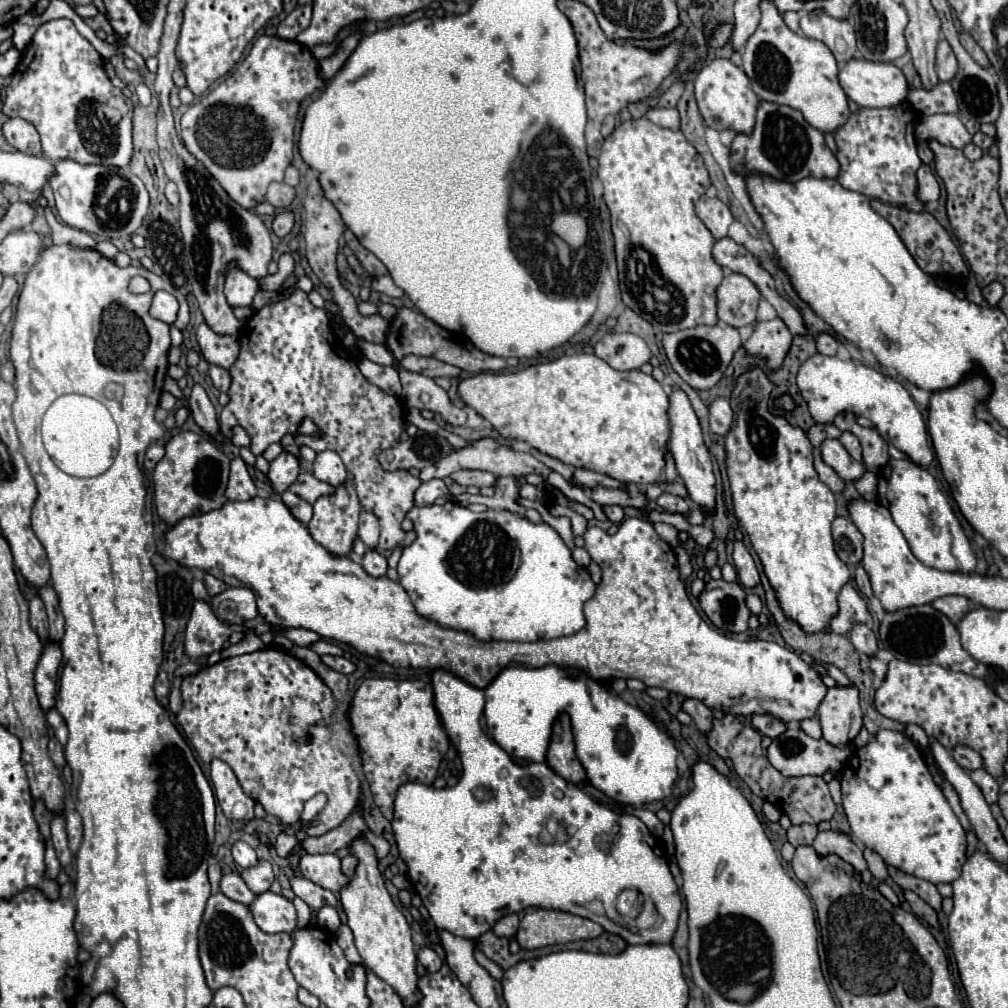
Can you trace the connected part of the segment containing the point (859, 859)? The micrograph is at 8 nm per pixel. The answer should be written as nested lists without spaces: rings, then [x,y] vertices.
[[[838,830],[818,832],[818,836],[816,836],[812,846],[818,852],[818,856],[836,854],[844,862],[852,864],[854,870],[858,870],[858,872],[866,870],[866,860],[862,856],[862,848],[850,838],[850,834],[844,834],[844,832],[838,832]]]

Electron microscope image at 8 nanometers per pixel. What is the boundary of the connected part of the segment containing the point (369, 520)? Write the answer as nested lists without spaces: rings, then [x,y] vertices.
[[[362,512],[360,514],[360,524],[358,524],[358,536],[360,540],[368,546],[368,548],[376,548],[378,546],[378,518],[372,512]]]

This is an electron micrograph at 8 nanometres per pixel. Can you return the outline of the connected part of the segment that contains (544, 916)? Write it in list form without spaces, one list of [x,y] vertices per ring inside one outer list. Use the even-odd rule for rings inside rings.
[[[536,908],[524,914],[516,940],[520,948],[534,950],[550,944],[566,944],[574,940],[596,938],[602,932],[604,928],[592,920],[568,912],[560,912],[560,910]]]

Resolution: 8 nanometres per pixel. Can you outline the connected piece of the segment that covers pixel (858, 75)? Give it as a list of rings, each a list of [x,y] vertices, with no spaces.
[[[850,60],[840,70],[840,84],[850,100],[862,108],[892,108],[906,100],[908,82],[900,68],[888,62],[868,62],[868,60]]]

